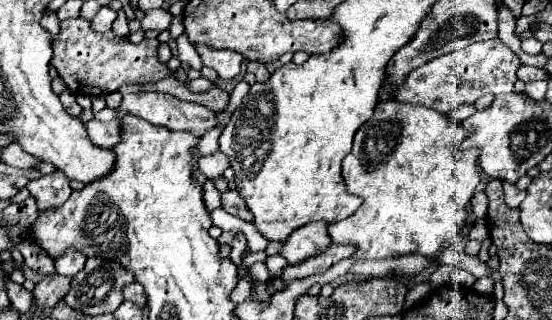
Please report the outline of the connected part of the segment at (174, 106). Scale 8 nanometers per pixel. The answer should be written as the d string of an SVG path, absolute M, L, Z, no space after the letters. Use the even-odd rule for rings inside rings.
M161 92L125 94L119 106L119 116L127 112L151 124L167 126L169 130L189 130L197 136L203 136L215 126L215 112L201 104L181 102L179 98Z

